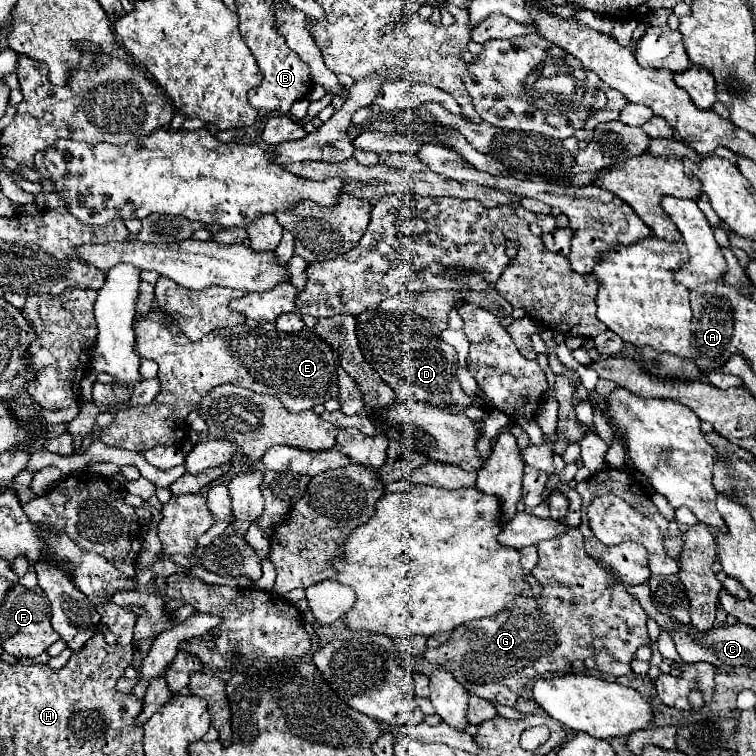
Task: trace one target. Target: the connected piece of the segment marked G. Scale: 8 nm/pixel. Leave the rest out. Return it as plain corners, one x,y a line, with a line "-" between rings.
578,529
540,541
536,549
538,565
530,573
542,585
540,597
514,599
498,615
468,621
456,627
446,643
424,651
428,663
448,669
468,693
508,707
516,707
520,685
526,687
532,679
548,677
548,673
570,671
576,659
596,657
606,649
616,661
630,663
636,649
648,645
646,611
584,553

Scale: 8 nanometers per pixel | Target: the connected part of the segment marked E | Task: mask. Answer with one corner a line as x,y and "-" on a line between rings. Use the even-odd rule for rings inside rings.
152,311
146,321
136,323
136,351
138,355
144,355
148,359
154,359
160,367
158,381
160,381
160,393
156,399
147,406
132,407
126,410
119,410
114,413
114,419
108,427
100,429
100,439
110,447
130,449
130,451
146,451
158,445
181,446
182,441
188,435
188,423
186,417
200,405
202,397
214,389
216,385
234,383
246,389
252,389
256,393
272,393
282,399
282,403
290,411
304,411
312,409
316,405
326,403
332,397
338,397
338,373
336,373
336,361
332,349
320,339
314,337
314,333
302,329
298,333
280,333
280,331
264,331
260,327
226,327
218,329
200,341
190,341
184,337
176,327
168,325
160,313

